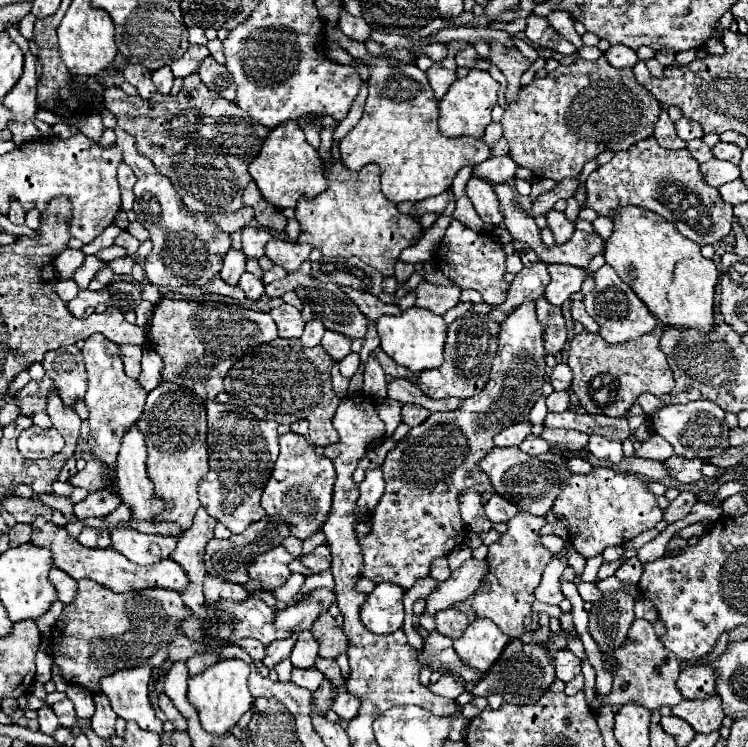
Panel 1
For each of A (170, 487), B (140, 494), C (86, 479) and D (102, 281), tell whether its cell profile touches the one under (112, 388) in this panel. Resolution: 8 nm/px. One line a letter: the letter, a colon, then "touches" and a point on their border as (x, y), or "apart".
A: touches (143, 408)
B: touches (120, 444)
C: touches (103, 463)
D: apart

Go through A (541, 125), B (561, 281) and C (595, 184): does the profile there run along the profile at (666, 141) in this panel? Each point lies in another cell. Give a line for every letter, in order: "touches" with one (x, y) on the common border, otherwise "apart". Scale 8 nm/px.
A: touches (656, 120)
B: apart
C: touches (666, 148)

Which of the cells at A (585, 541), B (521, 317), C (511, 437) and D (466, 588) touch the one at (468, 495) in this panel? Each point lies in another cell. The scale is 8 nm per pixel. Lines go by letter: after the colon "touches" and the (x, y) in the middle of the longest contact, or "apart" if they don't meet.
A: apart
B: touches (459, 504)
C: apart
D: apart

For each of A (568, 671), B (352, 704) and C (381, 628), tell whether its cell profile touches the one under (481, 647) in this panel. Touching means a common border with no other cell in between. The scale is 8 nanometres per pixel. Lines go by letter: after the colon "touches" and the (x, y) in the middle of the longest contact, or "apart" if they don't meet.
A: apart
B: apart
C: apart

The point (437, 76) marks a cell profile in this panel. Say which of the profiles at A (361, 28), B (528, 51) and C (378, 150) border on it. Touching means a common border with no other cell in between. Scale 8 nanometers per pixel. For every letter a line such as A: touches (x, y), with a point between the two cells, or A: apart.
A: apart
B: apart
C: touches (431, 87)

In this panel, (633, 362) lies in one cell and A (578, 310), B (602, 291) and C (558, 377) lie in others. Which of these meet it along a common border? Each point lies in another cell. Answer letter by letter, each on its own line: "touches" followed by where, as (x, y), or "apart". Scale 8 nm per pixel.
A: touches (591, 331)
B: touches (626, 340)
C: touches (571, 372)

